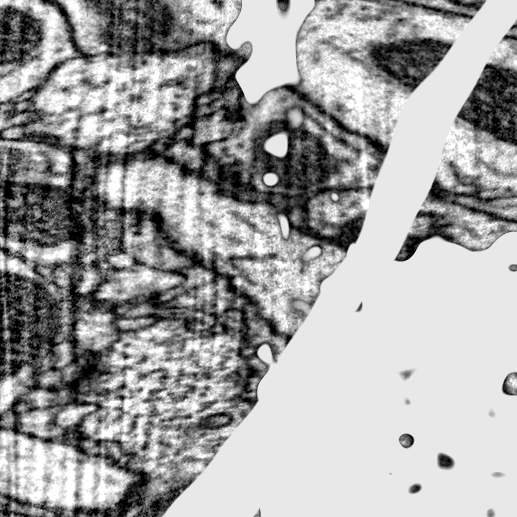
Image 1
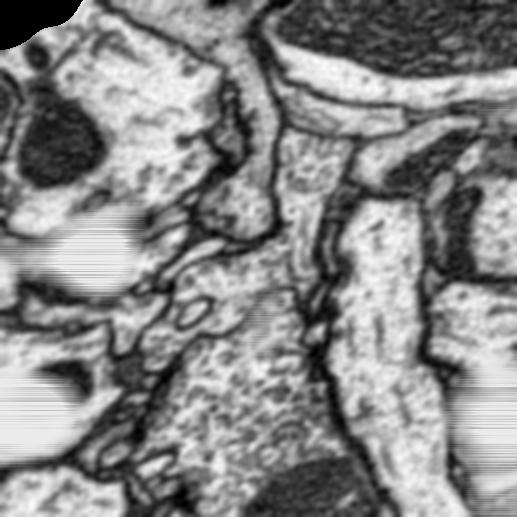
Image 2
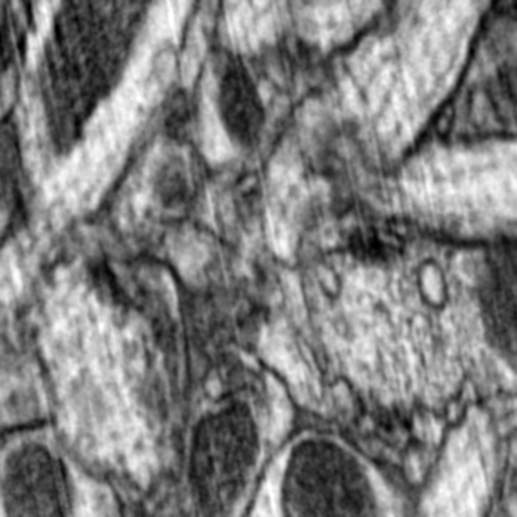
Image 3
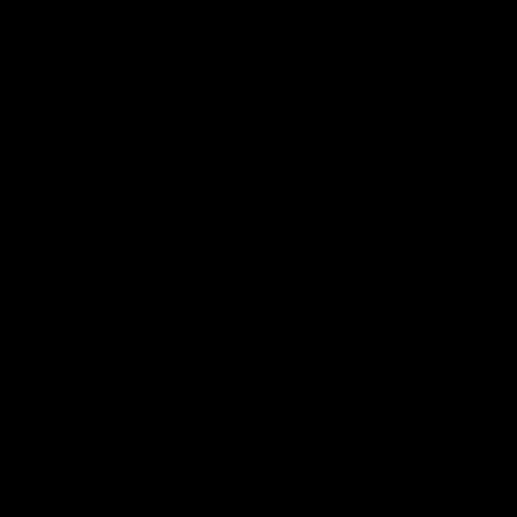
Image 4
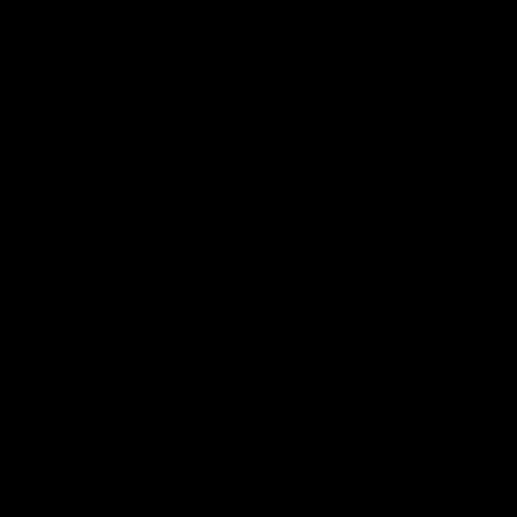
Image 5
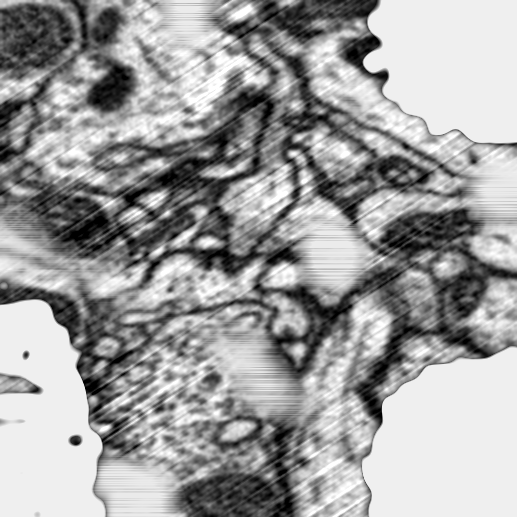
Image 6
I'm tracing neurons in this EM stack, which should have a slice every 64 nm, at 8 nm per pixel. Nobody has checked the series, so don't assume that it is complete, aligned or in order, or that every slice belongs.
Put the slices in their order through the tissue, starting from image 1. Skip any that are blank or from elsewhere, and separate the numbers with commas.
1, 3, 6, 2

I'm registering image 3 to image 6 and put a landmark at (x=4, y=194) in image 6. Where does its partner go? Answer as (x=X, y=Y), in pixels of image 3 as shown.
(x=189, y=512)

